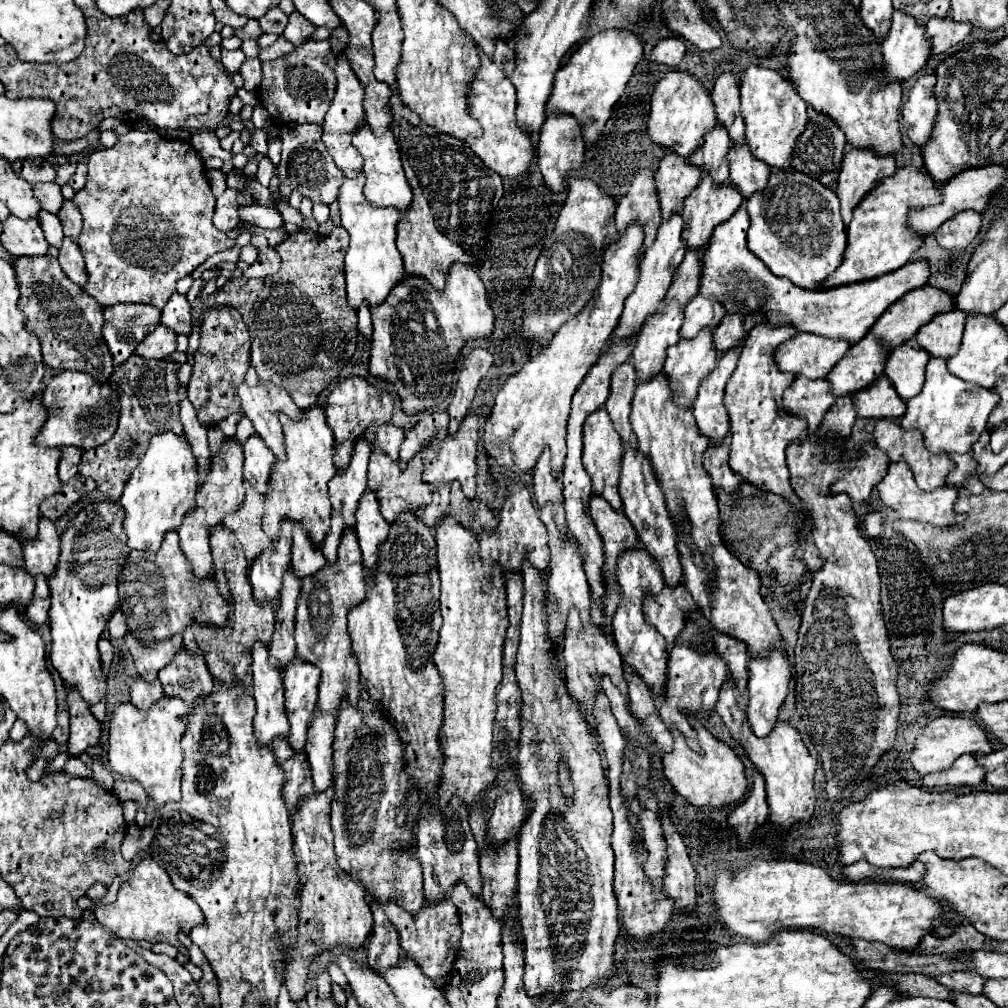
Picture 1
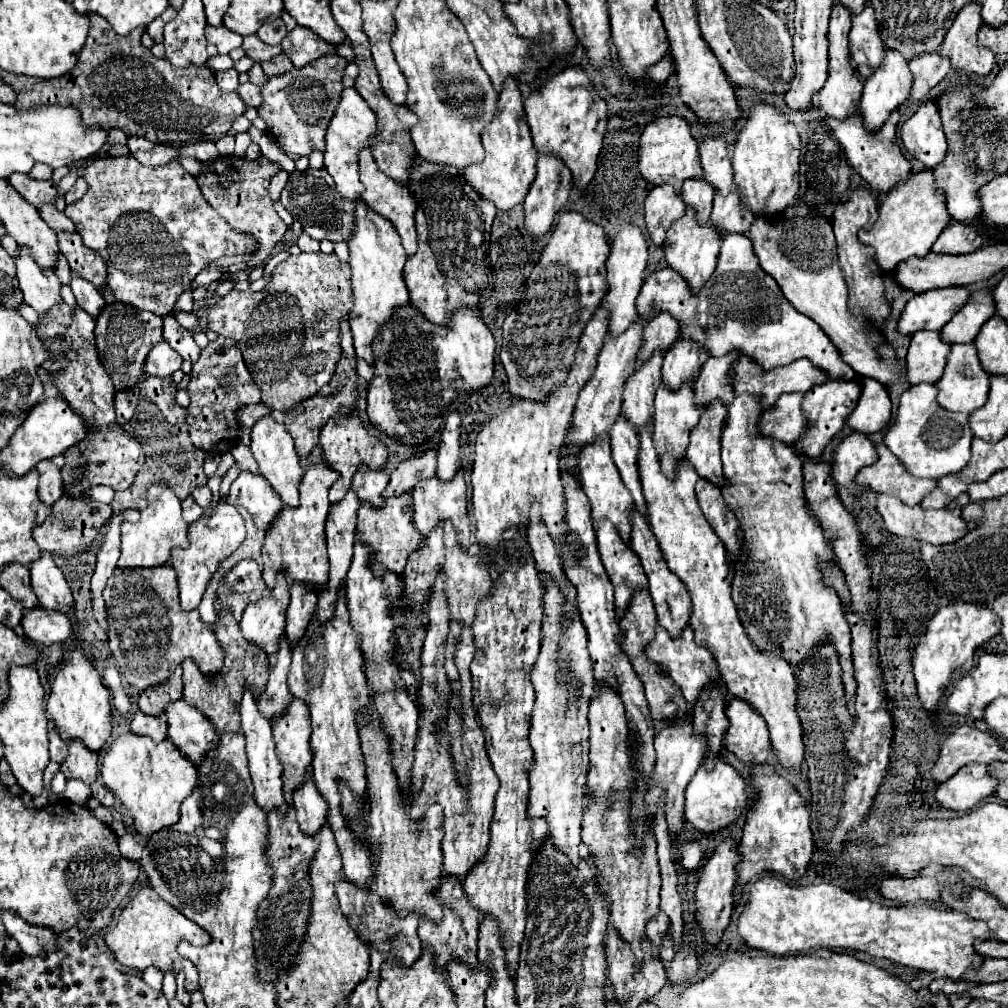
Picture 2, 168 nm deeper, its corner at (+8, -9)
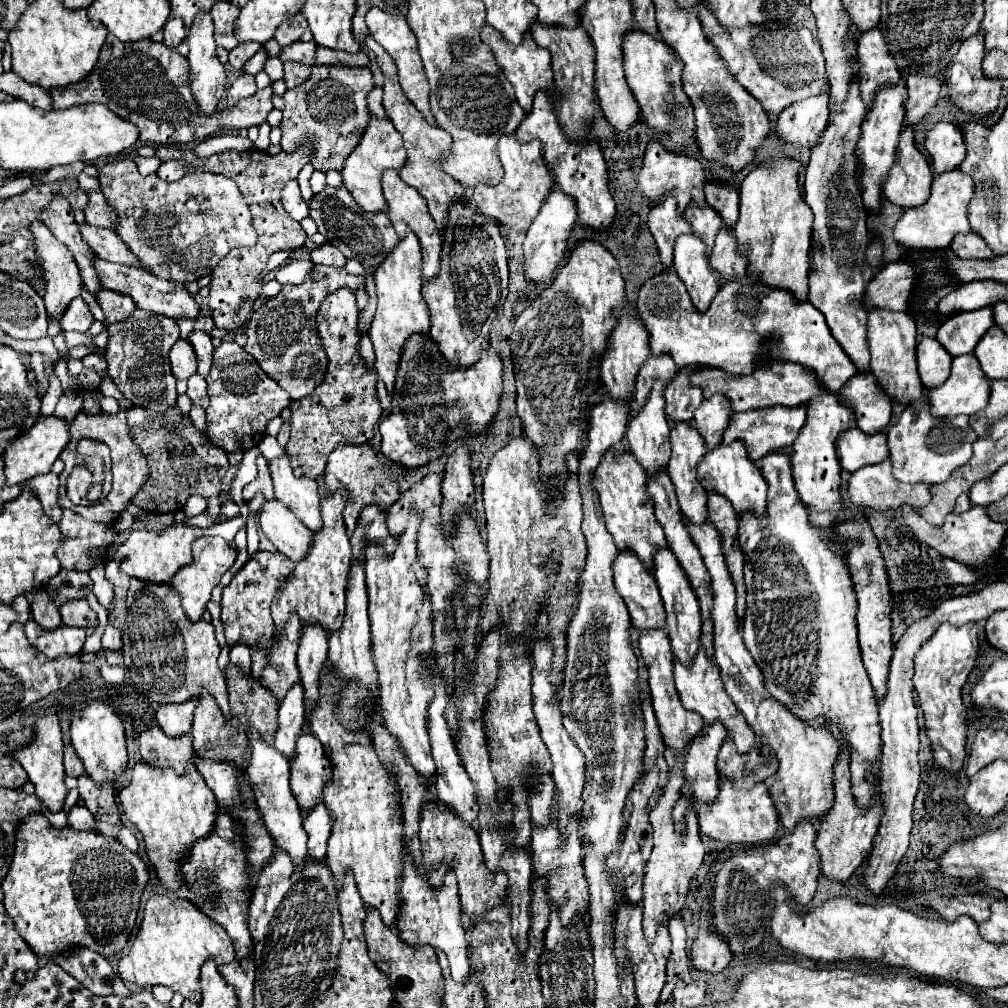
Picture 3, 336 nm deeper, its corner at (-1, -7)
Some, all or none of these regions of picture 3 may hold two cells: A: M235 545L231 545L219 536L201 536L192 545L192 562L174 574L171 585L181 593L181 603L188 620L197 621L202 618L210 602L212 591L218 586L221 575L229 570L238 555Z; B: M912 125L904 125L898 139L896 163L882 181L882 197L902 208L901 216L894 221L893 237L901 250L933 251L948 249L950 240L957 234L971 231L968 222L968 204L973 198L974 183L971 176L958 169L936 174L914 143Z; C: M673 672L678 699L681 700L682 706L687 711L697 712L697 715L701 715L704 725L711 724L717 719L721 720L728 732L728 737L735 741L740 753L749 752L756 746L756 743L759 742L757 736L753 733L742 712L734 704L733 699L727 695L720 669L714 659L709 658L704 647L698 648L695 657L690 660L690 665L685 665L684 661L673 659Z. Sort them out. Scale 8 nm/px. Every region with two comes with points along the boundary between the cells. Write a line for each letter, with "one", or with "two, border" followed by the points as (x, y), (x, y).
A: one
B: two, border (934, 173), (929, 185), (928, 195), (918, 204), (902, 209)
C: one

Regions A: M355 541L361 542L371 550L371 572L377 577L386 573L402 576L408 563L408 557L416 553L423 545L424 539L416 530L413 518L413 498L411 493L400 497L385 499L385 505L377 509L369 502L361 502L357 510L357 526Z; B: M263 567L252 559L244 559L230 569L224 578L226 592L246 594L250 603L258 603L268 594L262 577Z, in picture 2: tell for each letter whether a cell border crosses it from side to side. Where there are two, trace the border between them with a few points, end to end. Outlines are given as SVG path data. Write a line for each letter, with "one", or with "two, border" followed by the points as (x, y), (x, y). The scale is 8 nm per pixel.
A: one
B: one

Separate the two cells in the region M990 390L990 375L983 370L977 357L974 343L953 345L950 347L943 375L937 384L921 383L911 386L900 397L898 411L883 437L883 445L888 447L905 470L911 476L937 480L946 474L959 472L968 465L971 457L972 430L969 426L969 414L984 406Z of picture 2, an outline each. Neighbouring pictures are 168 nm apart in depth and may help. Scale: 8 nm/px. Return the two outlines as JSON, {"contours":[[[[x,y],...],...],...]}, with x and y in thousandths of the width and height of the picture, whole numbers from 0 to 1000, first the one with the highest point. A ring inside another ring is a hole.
{"contours":[[[[966,340],[942,344],[937,370],[928,383],[932,387],[930,399],[933,404],[937,404],[937,407],[962,411],[969,405],[976,403],[982,387],[982,372],[975,367]]],[[[924,380],[904,383],[895,390],[887,419],[880,424],[875,437],[907,473],[930,476],[955,466],[962,457],[965,431],[961,411],[937,407],[930,399],[930,391],[931,385]]]]}

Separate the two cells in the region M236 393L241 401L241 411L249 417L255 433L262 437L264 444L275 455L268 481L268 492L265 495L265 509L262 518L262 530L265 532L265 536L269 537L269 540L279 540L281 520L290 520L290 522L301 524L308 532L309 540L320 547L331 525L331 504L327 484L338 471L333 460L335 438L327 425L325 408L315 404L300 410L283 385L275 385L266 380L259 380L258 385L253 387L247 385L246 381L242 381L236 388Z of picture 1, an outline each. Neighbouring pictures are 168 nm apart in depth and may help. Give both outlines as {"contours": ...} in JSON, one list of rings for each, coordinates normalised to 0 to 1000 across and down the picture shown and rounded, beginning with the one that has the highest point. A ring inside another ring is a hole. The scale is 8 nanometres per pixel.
{"contours":[[[[257,377],[256,382],[251,384],[245,382],[244,378],[240,378],[234,385],[234,390],[239,398],[239,408],[250,418],[253,430],[260,434],[262,440],[272,448],[273,454],[282,456],[284,452],[283,439],[279,420],[277,419],[277,409],[284,410],[290,417],[296,416],[299,412],[299,407],[290,398],[284,385],[281,382],[273,382],[264,377]]],[[[315,401],[300,406],[298,414],[293,417],[284,410],[277,409],[277,419],[281,428],[284,452],[282,456],[273,454],[269,462],[260,526],[267,536],[277,536],[279,516],[295,518],[306,528],[307,536],[317,543],[328,521],[328,500],[324,480],[335,467],[330,456],[331,431],[324,422],[322,405]]]]}

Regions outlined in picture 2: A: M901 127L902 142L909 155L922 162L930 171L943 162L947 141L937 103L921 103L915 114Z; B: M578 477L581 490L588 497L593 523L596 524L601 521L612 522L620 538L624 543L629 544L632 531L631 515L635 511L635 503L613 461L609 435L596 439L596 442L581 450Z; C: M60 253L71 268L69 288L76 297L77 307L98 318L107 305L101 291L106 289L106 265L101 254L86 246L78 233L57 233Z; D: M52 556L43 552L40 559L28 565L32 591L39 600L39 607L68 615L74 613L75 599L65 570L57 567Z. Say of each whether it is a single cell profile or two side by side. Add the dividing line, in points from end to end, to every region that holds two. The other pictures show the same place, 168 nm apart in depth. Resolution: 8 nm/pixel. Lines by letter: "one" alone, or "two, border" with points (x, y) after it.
A: one
B: one
C: two, border (71, 271), (73, 270), (80, 277), (90, 281), (100, 291)
D: one

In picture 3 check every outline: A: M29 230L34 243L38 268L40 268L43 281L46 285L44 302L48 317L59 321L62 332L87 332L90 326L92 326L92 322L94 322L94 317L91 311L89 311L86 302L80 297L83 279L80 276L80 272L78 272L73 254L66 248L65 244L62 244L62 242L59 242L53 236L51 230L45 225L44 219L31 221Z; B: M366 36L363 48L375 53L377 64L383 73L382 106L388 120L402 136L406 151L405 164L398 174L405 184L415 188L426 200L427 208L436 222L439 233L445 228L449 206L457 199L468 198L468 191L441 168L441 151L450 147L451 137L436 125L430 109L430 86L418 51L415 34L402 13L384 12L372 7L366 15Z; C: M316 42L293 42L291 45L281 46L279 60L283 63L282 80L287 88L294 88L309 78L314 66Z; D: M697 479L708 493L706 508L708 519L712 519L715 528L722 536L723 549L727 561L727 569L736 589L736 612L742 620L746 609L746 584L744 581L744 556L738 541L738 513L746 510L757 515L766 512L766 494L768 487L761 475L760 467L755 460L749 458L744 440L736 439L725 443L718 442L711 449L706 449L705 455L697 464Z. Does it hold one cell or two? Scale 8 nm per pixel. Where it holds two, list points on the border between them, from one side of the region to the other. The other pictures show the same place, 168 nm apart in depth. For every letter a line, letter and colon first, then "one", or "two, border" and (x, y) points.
A: two, border (79, 297), (75, 297), (65, 307), (58, 318), (59, 320)
B: two, border (368, 35), (393, 60), (397, 71), (398, 83), (404, 95), (427, 120), (435, 125)
C: two, border (284, 63), (287, 60), (300, 61), (311, 67)
D: two, border (707, 492), (712, 490), (720, 493), (738, 512)

